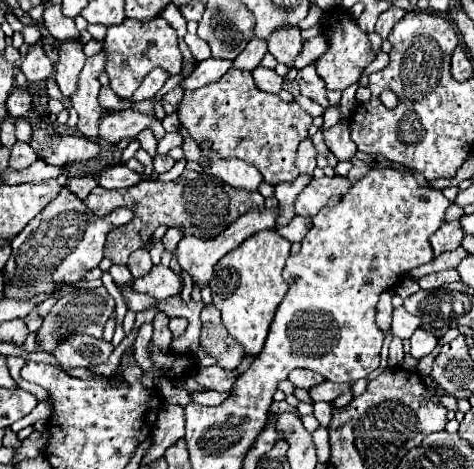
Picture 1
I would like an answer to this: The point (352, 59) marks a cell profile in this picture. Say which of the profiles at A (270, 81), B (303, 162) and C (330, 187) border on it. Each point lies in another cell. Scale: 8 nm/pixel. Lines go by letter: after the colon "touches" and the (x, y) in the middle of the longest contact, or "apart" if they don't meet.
A: apart
B: apart
C: apart

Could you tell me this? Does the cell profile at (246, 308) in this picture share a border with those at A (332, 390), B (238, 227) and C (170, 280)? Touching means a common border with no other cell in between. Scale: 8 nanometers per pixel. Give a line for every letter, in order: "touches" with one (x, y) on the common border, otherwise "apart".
A: apart
B: touches (234, 249)
C: apart

